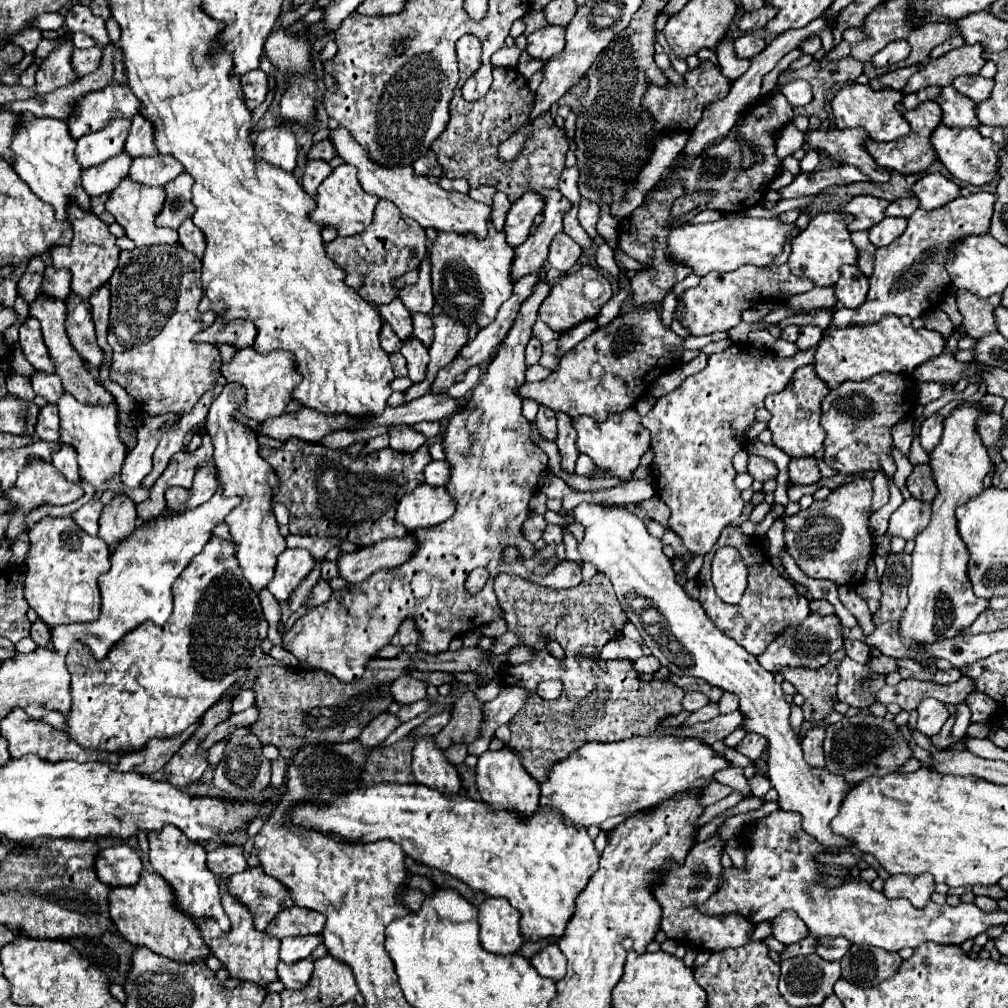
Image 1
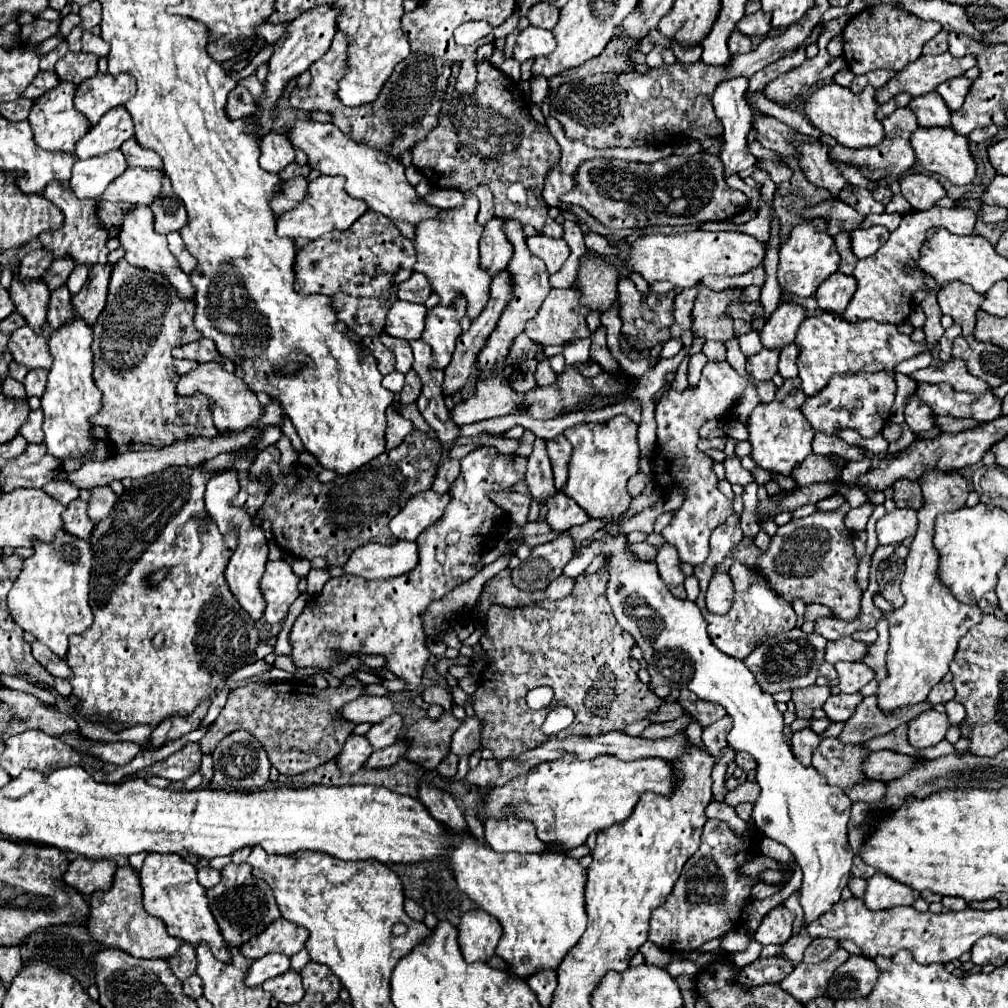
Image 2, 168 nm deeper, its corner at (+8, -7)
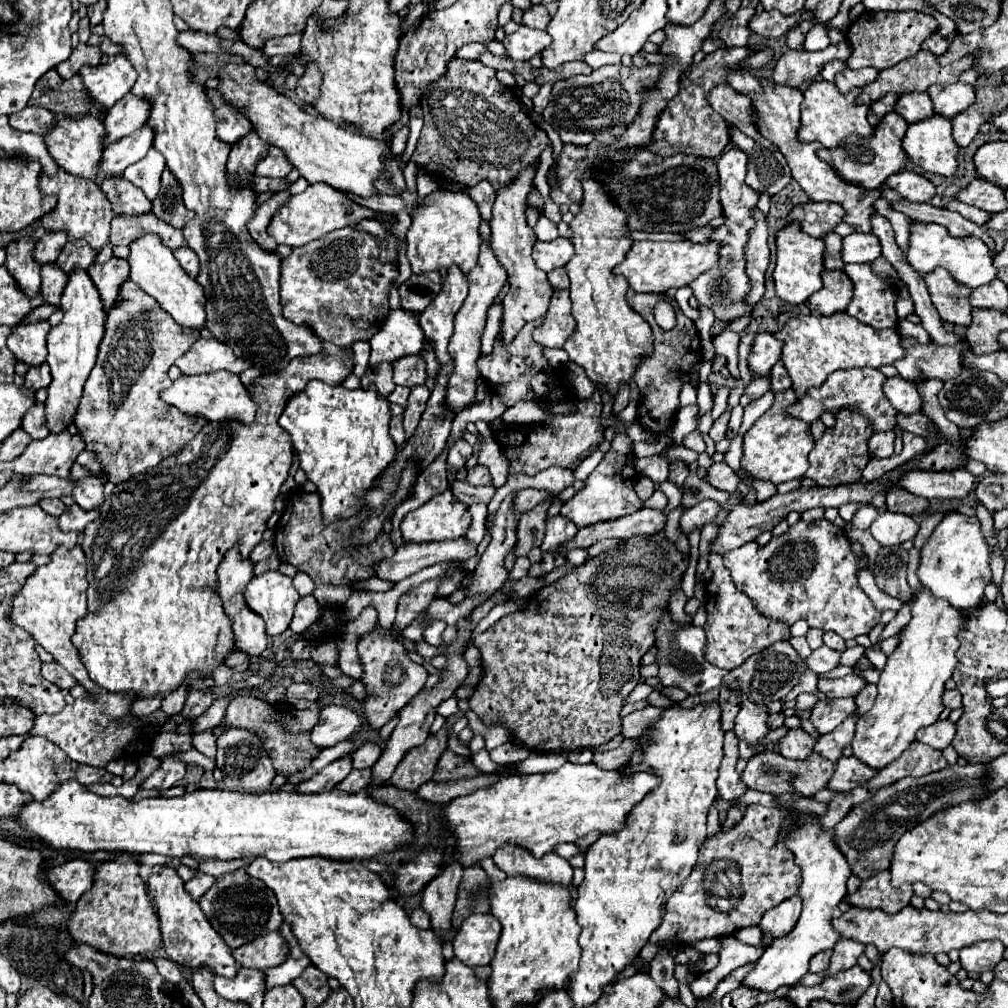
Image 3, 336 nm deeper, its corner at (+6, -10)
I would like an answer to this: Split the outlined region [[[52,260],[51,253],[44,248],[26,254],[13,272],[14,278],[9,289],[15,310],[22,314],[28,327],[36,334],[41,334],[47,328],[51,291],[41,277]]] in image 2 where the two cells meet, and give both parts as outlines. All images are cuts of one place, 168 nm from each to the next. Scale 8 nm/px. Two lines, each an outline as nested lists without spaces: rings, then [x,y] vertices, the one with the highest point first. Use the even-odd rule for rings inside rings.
[[[37,249],[26,254],[22,262],[16,268],[17,275],[21,281],[38,281],[46,269],[52,264],[52,255],[46,249]]]
[[[13,272],[9,295],[14,303],[17,313],[22,314],[28,327],[36,334],[41,334],[47,328],[47,315],[49,308],[49,291],[44,280],[21,281],[17,272]]]

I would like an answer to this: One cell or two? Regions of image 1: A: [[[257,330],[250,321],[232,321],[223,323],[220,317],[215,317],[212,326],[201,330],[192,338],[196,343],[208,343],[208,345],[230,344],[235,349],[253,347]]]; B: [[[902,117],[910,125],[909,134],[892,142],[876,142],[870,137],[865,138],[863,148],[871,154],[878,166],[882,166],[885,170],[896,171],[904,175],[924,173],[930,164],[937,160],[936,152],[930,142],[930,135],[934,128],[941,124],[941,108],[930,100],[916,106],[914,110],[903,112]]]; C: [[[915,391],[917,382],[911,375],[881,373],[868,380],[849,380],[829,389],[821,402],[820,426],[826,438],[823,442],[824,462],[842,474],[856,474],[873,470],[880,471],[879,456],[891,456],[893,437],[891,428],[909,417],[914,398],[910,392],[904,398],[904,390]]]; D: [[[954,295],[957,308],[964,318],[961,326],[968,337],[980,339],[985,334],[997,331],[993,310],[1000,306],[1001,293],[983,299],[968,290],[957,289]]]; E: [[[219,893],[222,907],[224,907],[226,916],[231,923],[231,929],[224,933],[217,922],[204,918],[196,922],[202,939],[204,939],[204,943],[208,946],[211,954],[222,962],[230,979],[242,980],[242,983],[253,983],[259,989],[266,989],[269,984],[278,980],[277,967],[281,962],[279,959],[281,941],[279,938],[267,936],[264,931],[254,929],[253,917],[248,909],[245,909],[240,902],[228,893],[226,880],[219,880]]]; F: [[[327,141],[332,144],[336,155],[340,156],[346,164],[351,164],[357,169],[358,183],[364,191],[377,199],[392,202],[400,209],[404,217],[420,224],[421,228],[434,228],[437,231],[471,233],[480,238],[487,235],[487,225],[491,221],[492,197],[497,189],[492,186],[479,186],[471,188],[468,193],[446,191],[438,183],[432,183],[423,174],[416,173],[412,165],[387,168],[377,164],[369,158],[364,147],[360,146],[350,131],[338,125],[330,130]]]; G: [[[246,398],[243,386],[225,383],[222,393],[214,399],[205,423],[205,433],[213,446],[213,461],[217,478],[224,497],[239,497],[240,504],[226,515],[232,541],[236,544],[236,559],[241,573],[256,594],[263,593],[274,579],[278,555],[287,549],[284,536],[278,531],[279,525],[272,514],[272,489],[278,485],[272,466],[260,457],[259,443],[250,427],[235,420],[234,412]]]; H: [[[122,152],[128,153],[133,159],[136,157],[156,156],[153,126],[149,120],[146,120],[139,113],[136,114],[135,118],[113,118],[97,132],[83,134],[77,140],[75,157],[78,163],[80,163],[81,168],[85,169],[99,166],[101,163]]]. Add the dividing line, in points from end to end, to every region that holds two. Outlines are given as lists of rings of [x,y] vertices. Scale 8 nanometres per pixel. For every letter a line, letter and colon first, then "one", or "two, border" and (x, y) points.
A: one
B: one
C: one
D: one
E: one
F: two, border (466, 193), (475, 201), (486, 203), (490, 206)
G: one
H: two, border (131, 118), (129, 131), (124, 143), (125, 151)

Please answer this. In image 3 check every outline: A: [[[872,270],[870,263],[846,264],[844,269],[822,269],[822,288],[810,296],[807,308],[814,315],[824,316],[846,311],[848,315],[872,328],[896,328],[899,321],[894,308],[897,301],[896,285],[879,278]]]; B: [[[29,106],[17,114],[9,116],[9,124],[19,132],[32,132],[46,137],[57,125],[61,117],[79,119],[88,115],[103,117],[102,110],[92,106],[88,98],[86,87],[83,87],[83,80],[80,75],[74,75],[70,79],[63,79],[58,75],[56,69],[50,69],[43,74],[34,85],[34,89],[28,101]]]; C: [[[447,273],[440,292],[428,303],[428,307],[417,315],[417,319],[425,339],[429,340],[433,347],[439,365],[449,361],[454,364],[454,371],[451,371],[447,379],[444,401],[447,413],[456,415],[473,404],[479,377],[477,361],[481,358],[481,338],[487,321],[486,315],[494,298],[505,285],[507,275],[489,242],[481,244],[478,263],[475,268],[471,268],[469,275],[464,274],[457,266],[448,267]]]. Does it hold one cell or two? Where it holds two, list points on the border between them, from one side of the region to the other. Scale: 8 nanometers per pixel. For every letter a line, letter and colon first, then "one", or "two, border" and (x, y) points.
A: two, border (844, 269), (843, 271), (852, 285), (851, 299), (845, 310)
B: two, border (29, 105), (46, 107), (60, 117)
C: two, border (467, 275), (467, 295), (453, 319), (452, 332), (447, 344), (447, 352), (451, 360)

